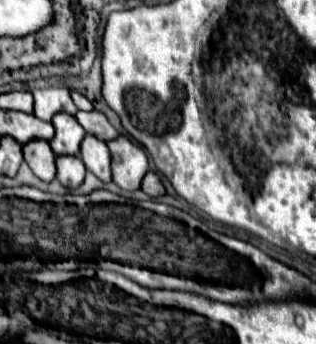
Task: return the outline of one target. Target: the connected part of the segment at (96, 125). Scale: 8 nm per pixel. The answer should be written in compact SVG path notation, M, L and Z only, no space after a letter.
M79 111L77 115L77 121L81 123L81 127L89 133L89 135L95 135L103 141L111 141L117 137L117 131L113 129L113 125L107 121L107 117L99 111Z

